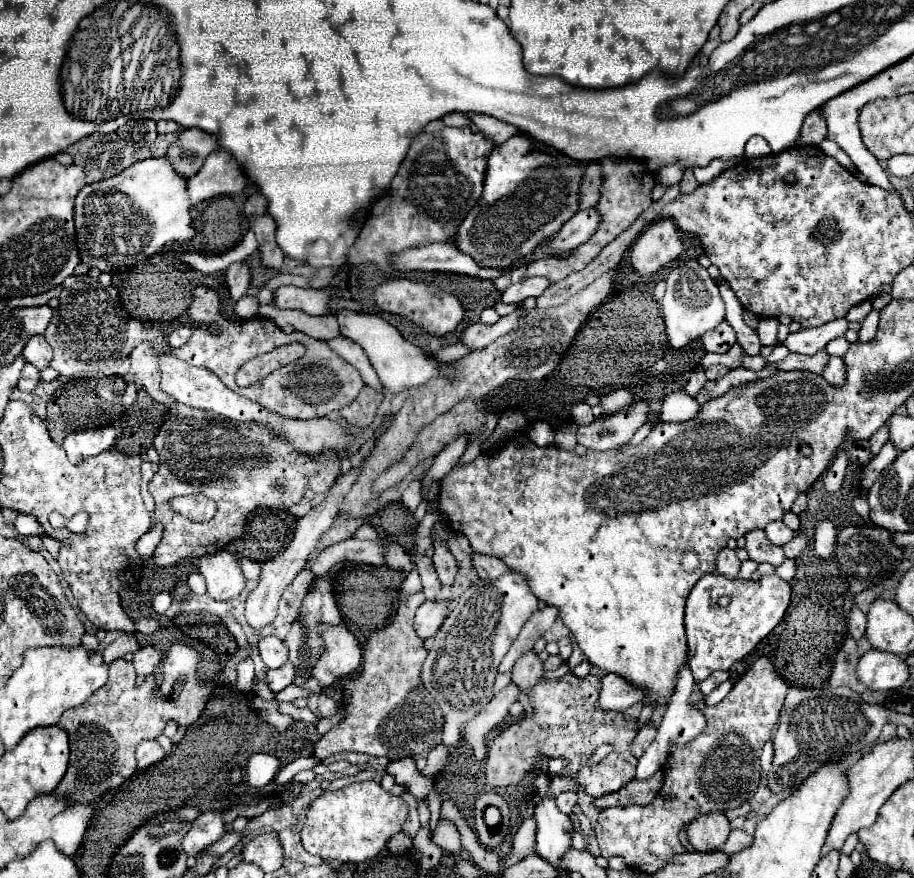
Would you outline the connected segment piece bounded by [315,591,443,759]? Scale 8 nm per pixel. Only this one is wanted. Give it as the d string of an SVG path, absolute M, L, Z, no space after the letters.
M423 591L409 595L405 603L399 603L399 617L395 617L383 631L369 637L367 647L363 649L361 675L351 677L345 683L347 717L315 743L317 759L327 759L345 751L375 757L385 755L387 759L419 757L441 743L443 713L431 693L421 685L419 677L427 649L415 635L413 617L423 601Z

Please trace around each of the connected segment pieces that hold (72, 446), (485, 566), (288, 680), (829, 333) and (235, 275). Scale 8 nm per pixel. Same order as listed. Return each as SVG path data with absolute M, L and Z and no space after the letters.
M103 427L103 429L91 429L91 431L81 431L81 433L69 433L63 439L63 449L67 451L67 457L73 465L95 457L103 451L107 451L115 443L117 435L113 427Z
M473 553L473 565L475 565L479 577L485 581L493 581L499 575L505 575L511 571L505 563L501 563L501 559L495 559L489 555L479 555L479 553Z
M289 663L283 665L281 669L275 669L275 671L267 673L267 681L269 681L269 689L271 691L285 689L287 685L293 683L293 679L295 679L295 667L291 667Z
M835 319L835 323L825 323L823 327L799 329L797 333L789 333L787 339L783 341L783 345L791 353L815 355L817 351L825 349L831 339L845 335L845 331L847 331L847 321L845 319Z
M233 263L225 271L225 279L227 279L229 293L233 299L241 299L243 295L247 295L249 285L251 285L251 271L245 263Z

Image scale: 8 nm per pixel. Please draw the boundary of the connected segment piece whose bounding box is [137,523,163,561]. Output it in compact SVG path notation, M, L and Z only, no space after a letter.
M157 523L157 525L153 525L153 527L137 541L137 551L139 551L139 555L141 555L143 561L151 559L155 547L161 543L161 537L163 537L163 531L161 531L161 529L163 529L163 527Z

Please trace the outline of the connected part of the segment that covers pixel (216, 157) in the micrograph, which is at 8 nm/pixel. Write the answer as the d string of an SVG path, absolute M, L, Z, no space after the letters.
M225 149L213 151L201 171L187 181L187 193L193 205L217 197L241 193L247 185L247 175L241 163Z

